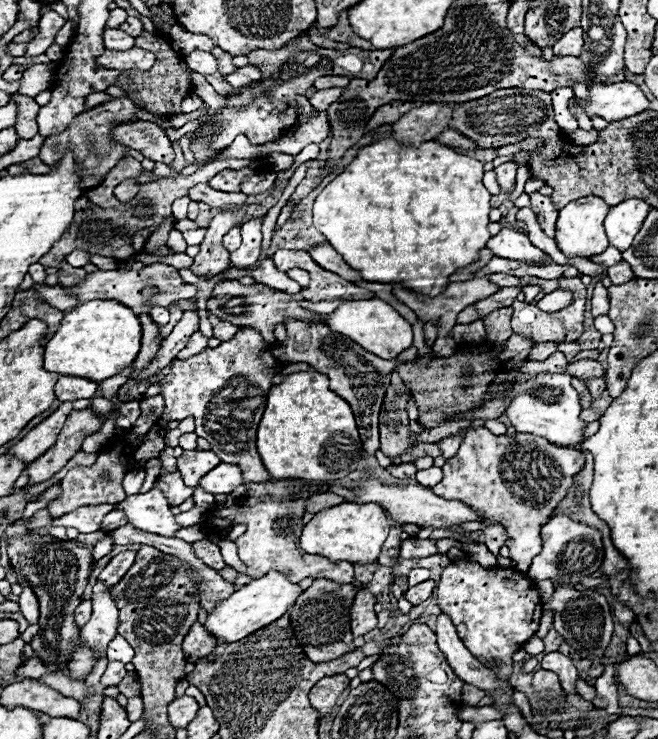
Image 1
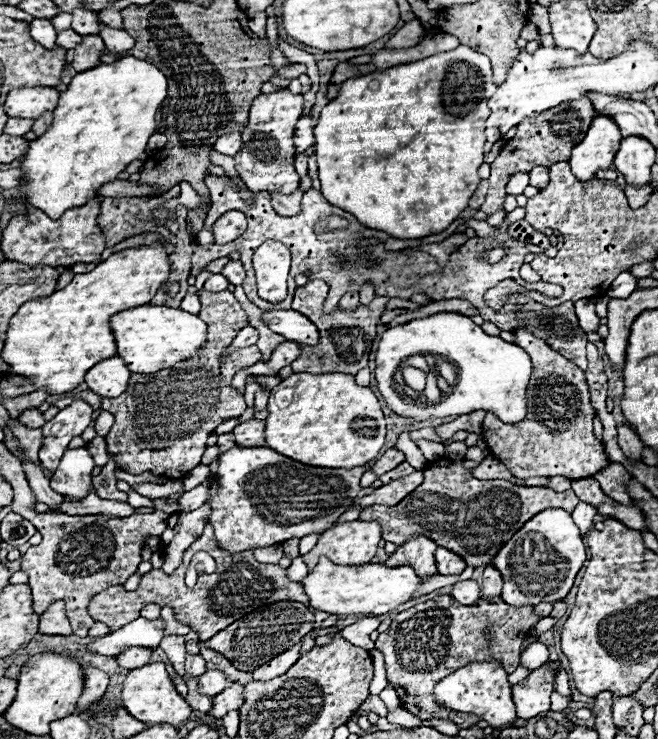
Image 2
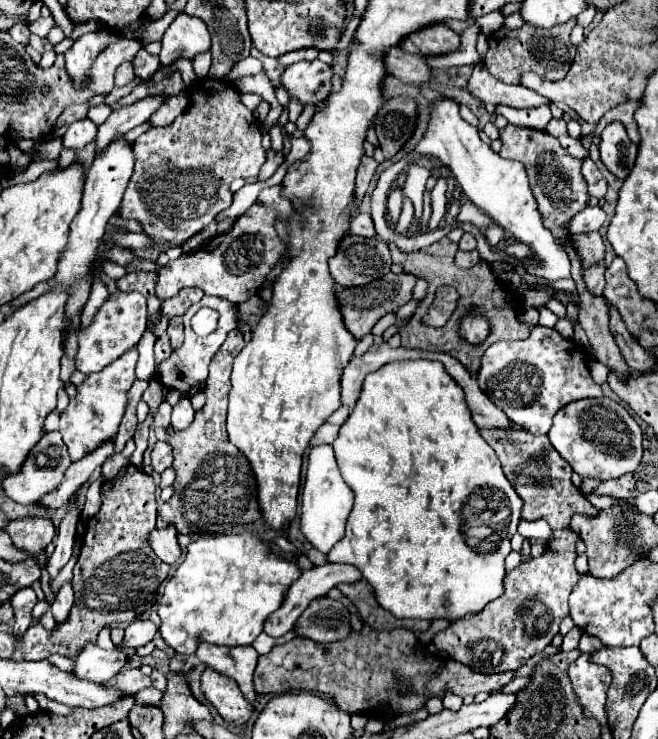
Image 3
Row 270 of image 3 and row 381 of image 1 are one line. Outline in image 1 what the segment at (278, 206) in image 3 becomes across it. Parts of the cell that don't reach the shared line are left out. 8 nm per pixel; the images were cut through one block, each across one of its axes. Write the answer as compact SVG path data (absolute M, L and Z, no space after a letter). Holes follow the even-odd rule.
M238 328L238 334L218 348L204 348L188 360L174 360L170 372L160 380L160 396L164 398L162 418L182 422L192 416L196 420L196 434L212 444L212 452L216 452L222 462L240 466L244 484L276 480L268 474L256 450L256 430L264 412L270 380L282 368L268 352L270 344L266 344L256 330Z

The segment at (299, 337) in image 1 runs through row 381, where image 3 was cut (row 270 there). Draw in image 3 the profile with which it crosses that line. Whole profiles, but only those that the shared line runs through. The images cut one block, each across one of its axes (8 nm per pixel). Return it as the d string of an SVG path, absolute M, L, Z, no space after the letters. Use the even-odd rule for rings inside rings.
M346 234L336 254L328 260L332 280L338 286L362 286L390 272L388 244L376 238Z

